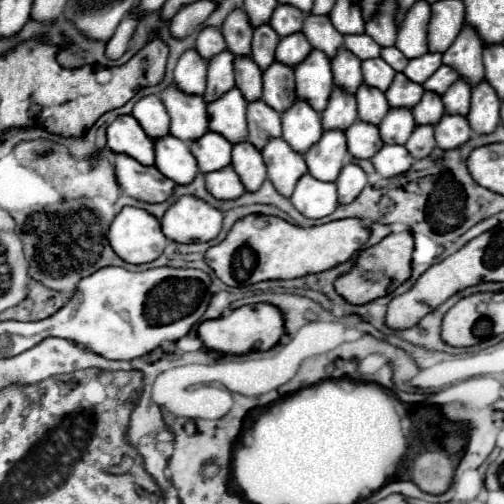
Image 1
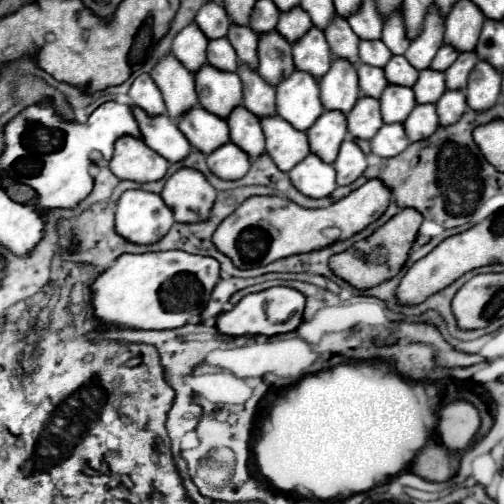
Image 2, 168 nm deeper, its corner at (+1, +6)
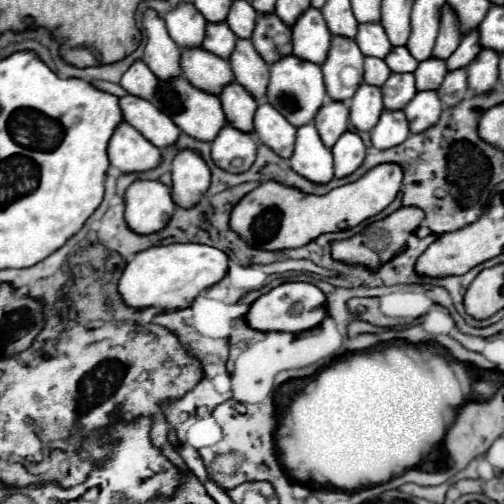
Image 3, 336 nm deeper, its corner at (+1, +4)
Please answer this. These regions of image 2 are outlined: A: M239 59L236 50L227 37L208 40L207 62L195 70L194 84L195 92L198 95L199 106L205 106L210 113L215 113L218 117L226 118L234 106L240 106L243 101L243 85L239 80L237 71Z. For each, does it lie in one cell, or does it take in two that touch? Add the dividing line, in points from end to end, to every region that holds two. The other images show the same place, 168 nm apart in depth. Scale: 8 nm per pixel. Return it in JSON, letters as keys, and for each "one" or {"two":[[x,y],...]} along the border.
{"A":{"two":[[207,63],[220,69],[229,69],[234,72]]}}

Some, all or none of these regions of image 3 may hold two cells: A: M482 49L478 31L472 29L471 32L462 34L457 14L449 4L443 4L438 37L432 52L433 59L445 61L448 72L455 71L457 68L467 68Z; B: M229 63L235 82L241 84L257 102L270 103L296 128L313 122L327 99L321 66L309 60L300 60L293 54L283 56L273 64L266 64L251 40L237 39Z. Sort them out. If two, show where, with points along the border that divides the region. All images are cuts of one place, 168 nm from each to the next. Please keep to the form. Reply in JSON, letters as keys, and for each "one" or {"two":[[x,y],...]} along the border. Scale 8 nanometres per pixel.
{"A":{"two":[[462,34],[457,47],[445,61]]},"B":{"two":[[269,64],[269,81],[266,84],[265,100]]}}

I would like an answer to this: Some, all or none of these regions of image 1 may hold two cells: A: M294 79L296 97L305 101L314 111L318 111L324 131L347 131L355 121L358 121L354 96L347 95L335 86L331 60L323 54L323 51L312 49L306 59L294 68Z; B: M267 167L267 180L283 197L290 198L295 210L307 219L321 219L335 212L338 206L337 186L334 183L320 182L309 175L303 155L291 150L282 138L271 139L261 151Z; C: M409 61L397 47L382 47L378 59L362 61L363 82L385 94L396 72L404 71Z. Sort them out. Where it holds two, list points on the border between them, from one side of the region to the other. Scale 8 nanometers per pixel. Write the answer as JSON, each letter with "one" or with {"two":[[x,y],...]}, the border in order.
{"A":{"two":[[334,85],[328,102],[320,114]]},"B":{"two":[[307,171],[295,184],[290,197]]},"C":{"two":[[380,55],[387,64],[395,72]]}}

